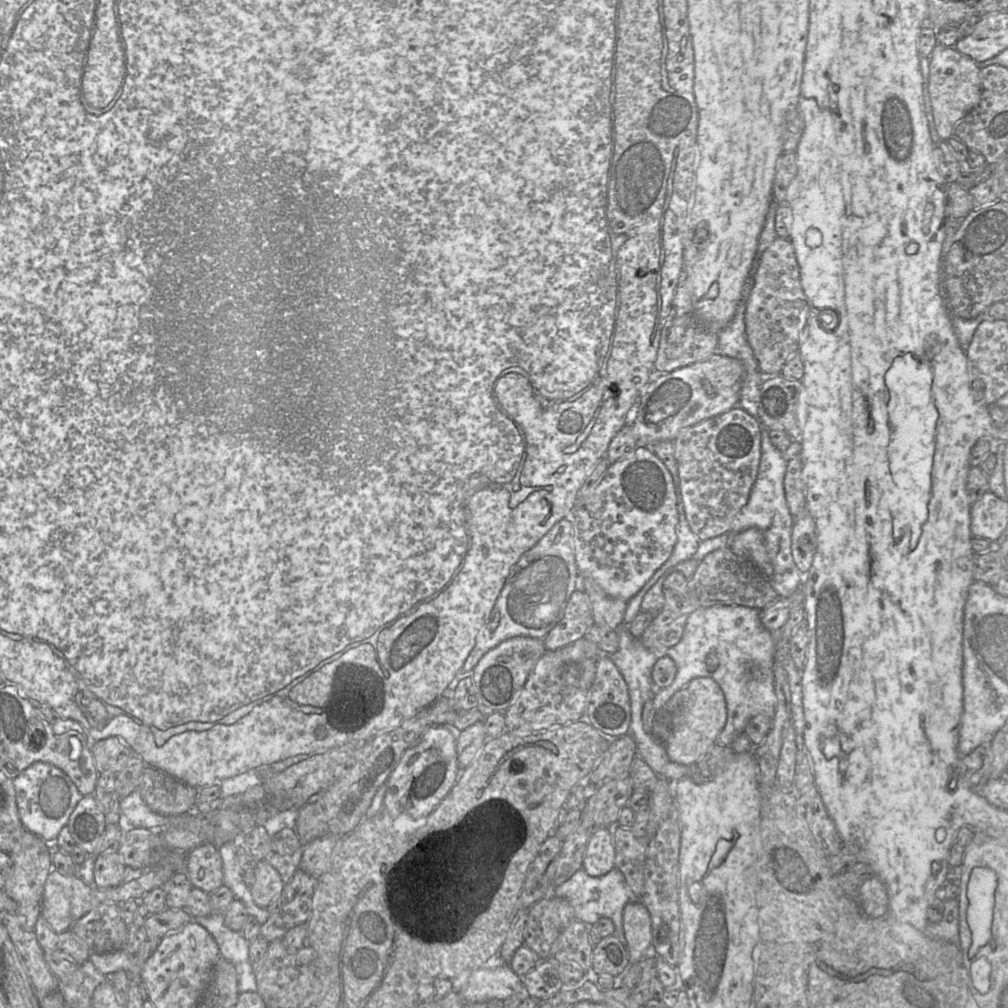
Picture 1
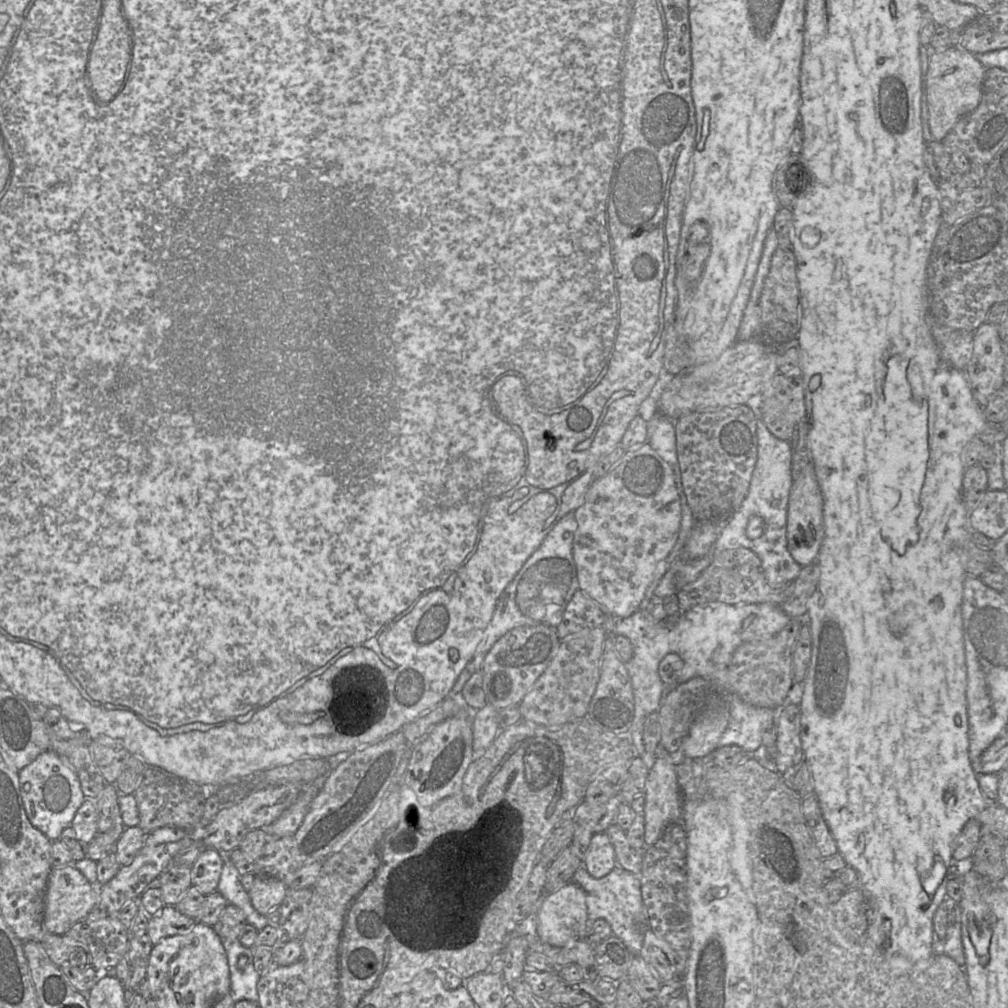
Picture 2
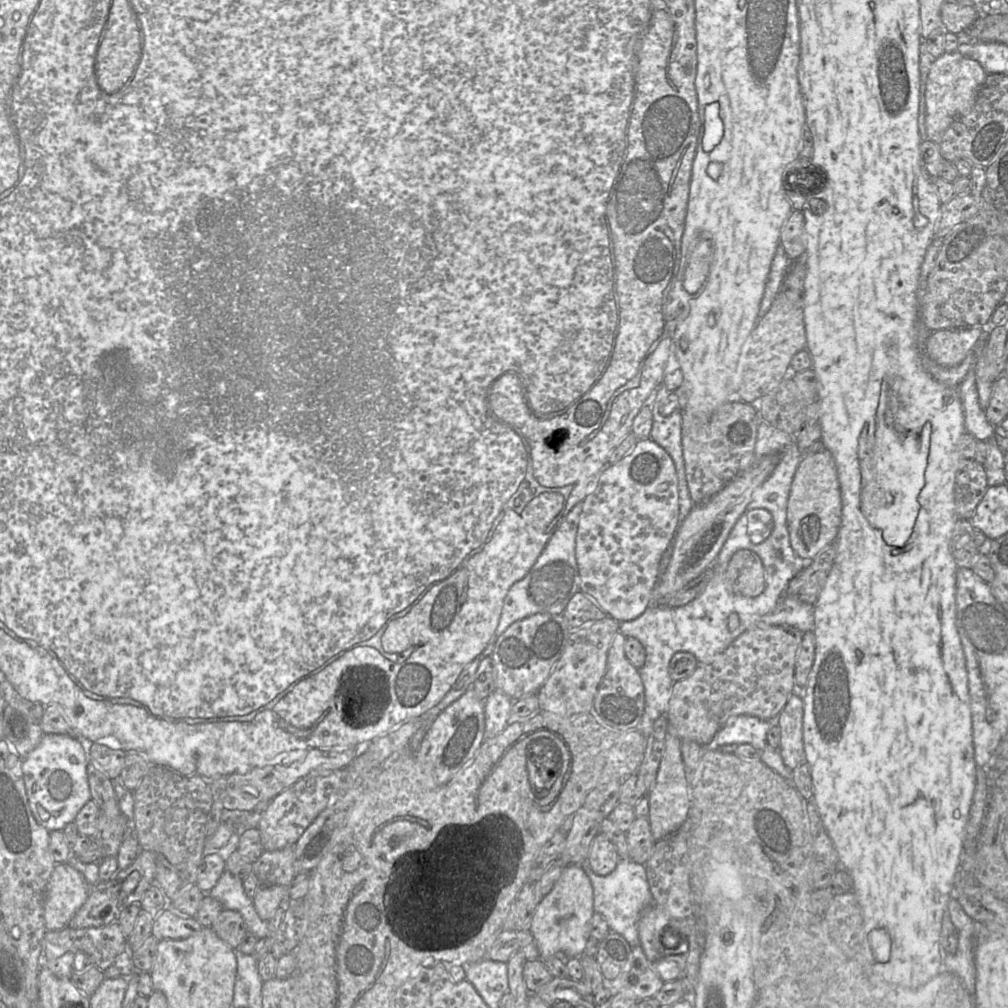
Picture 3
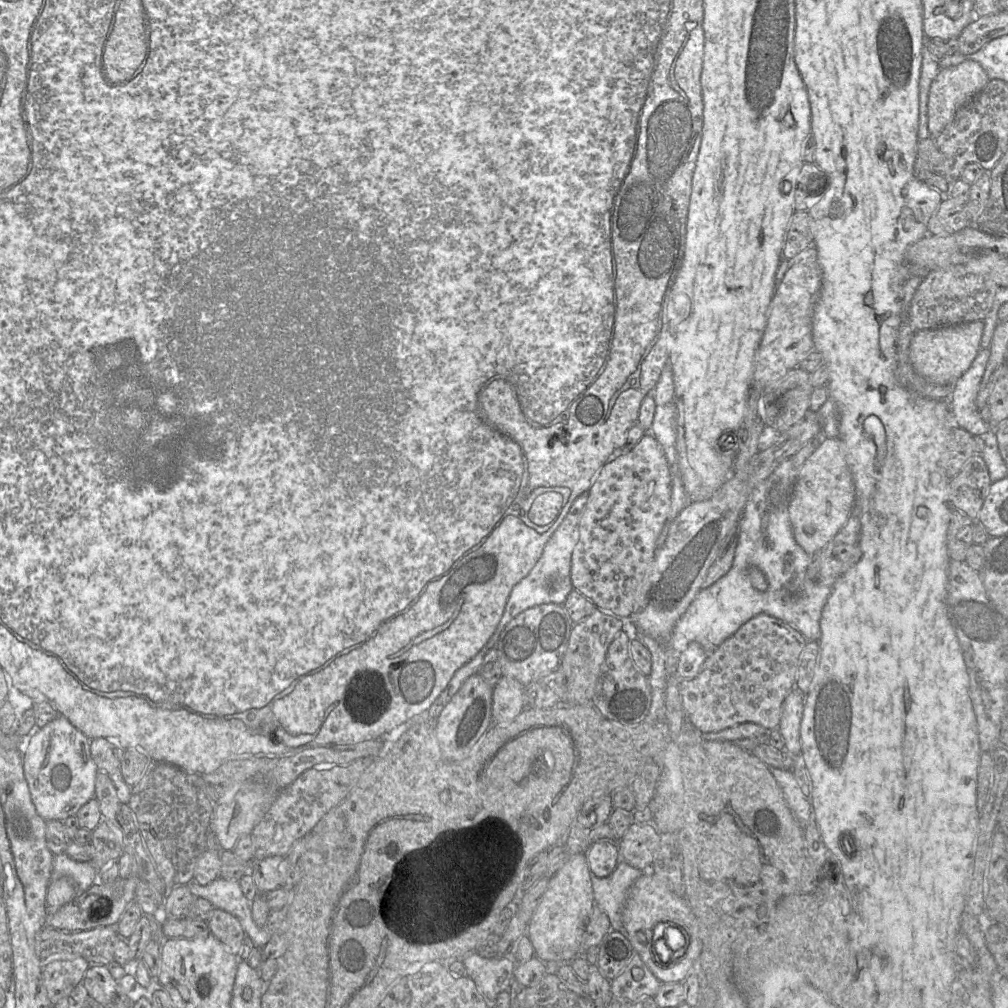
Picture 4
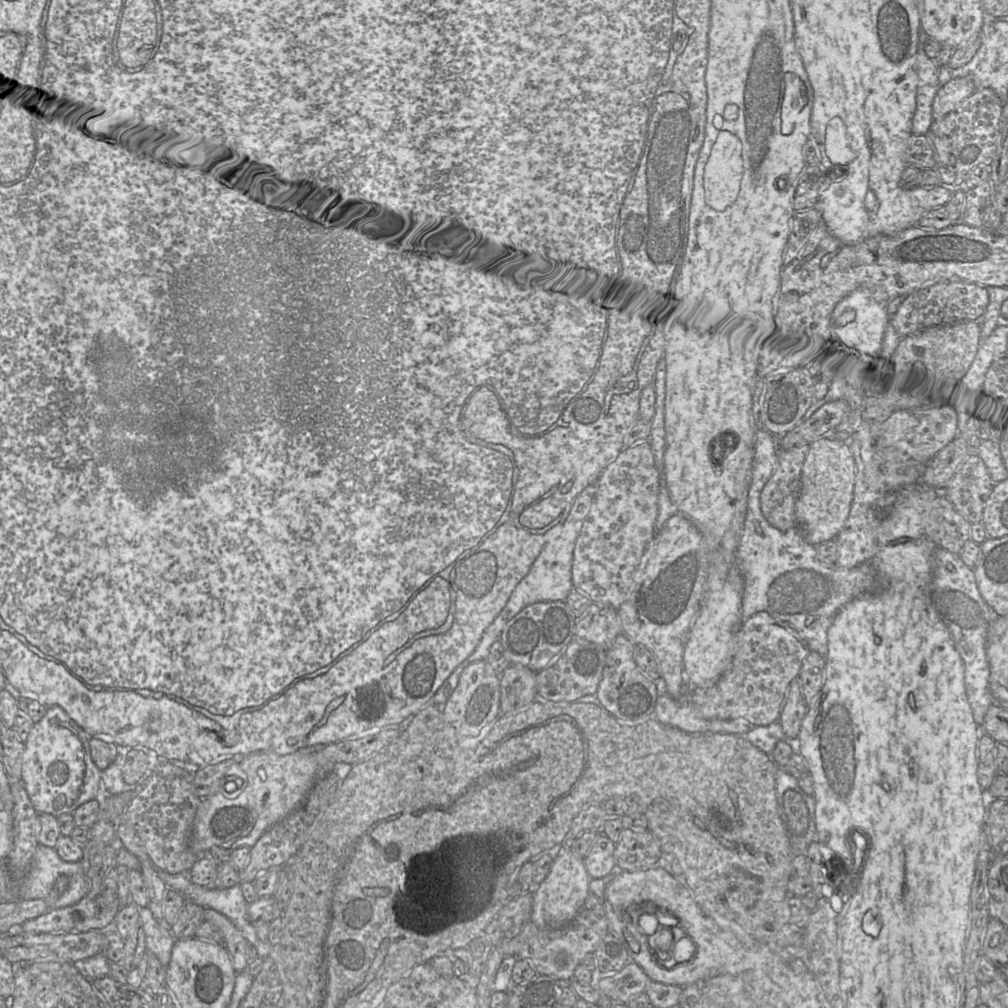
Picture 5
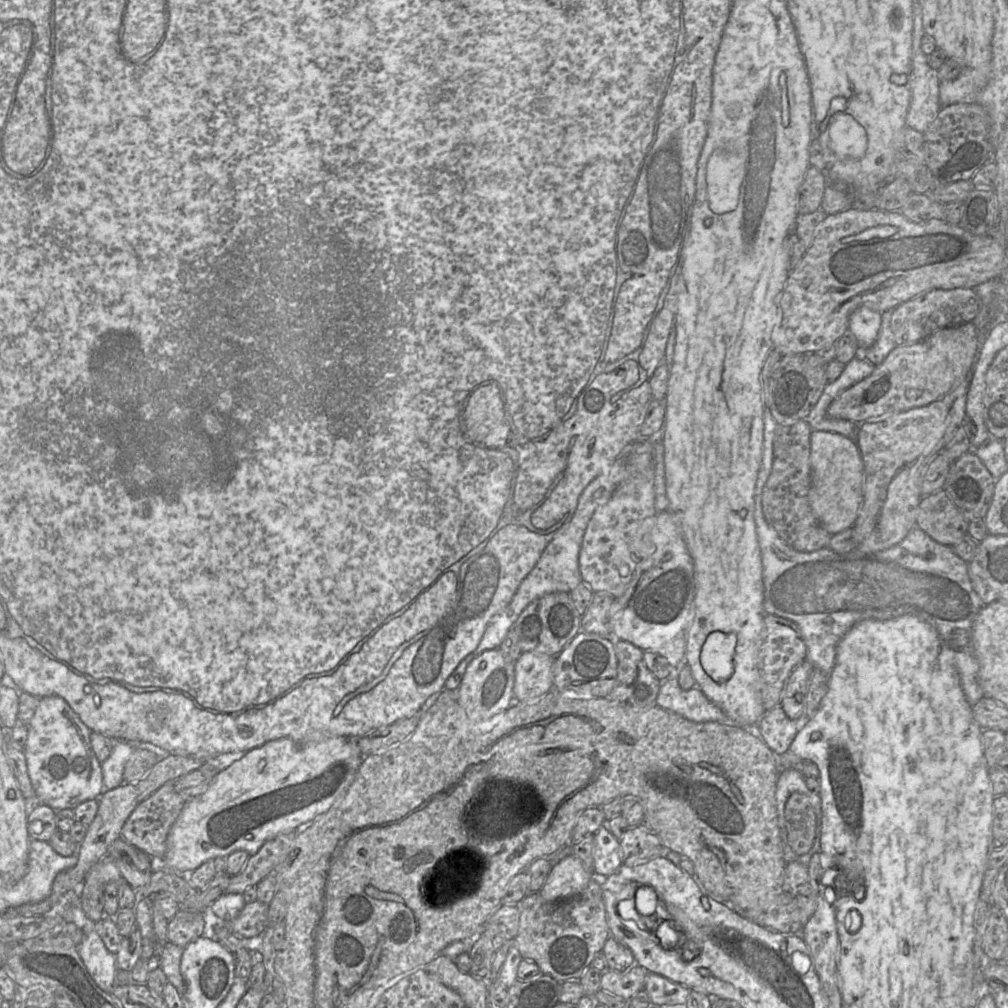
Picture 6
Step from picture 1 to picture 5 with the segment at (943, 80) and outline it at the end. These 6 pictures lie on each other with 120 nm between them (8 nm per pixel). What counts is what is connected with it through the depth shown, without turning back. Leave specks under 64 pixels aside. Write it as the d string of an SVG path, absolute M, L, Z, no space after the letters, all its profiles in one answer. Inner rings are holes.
M970 77L954 78L940 86L933 101L933 119L941 119L954 111L975 91L976 87Z

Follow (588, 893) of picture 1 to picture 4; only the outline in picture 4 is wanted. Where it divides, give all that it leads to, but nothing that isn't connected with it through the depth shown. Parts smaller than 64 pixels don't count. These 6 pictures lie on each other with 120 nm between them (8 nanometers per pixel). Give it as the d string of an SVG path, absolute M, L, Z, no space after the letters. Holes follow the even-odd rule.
M620 859L611 875L599 878L591 873L594 903L609 918L611 930L621 932L627 937L622 923L622 909L628 892L643 871L632 867Z

